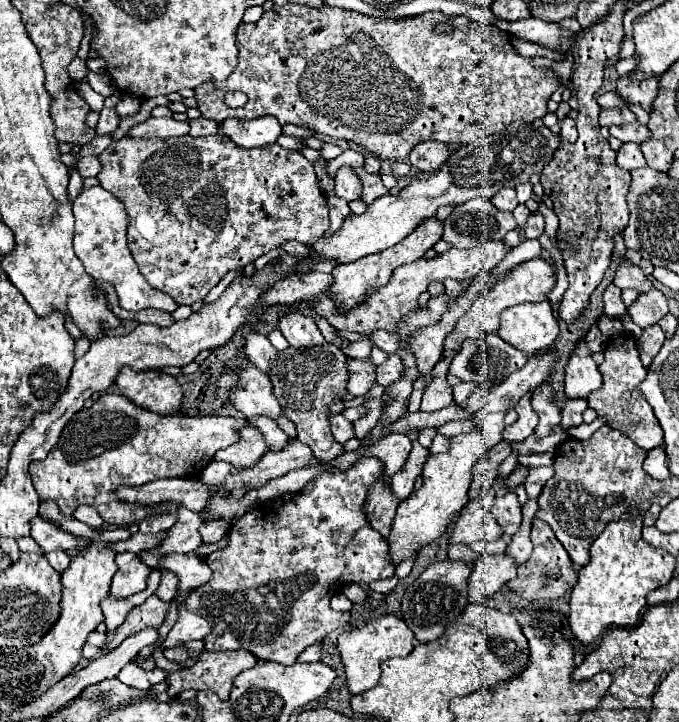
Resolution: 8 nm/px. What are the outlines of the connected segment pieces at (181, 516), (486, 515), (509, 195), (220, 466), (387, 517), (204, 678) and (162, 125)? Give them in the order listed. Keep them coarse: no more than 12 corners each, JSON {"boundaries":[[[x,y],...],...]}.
{"boundaries":[[[180,508],[164,540],[140,560],[156,564],[170,554],[190,554],[202,544],[200,514]],[[486,490],[460,510],[448,544],[500,540]],[[502,188],[492,198],[498,210],[512,212],[518,206],[516,190]],[[214,460],[202,476],[208,484],[220,484],[231,472],[232,464]],[[382,480],[370,488],[366,514],[388,538],[396,500]],[[204,650],[168,674],[168,696],[210,690],[228,700],[234,678],[258,664],[246,650]],[[148,118],[134,126],[134,138],[170,138],[188,134],[188,120]]]}

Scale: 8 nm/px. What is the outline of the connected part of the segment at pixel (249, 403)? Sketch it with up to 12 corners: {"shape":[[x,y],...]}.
{"shape":[[240,364],[230,402],[246,416],[282,418],[272,382]]}

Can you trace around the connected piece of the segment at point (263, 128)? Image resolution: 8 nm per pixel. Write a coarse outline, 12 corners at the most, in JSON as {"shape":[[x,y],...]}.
{"shape":[[272,116],[256,120],[224,120],[220,134],[244,148],[278,140],[280,122]]}

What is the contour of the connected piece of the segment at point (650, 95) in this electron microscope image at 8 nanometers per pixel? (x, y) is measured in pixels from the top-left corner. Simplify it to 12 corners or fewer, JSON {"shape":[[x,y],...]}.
{"shape":[[624,74],[618,92],[628,102],[652,112],[658,96],[658,78],[628,84]]}

